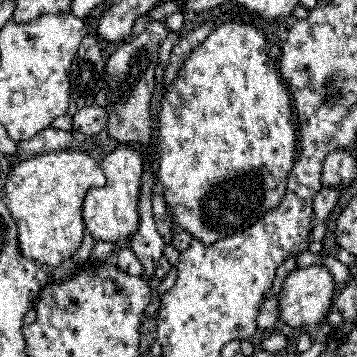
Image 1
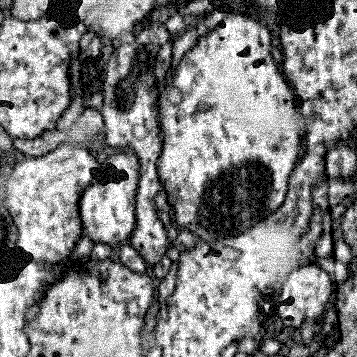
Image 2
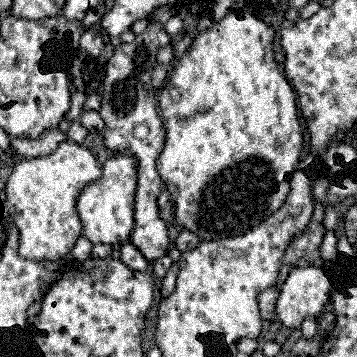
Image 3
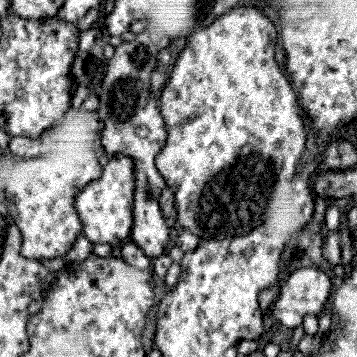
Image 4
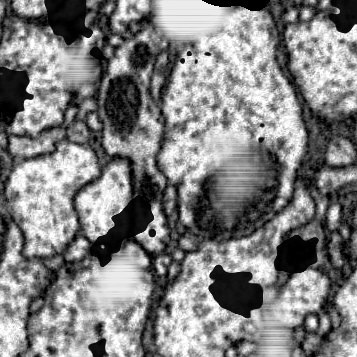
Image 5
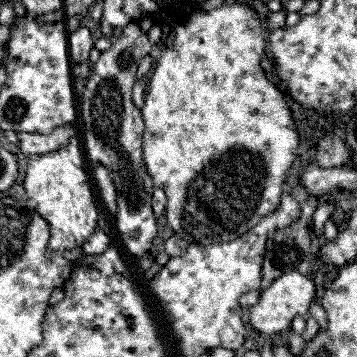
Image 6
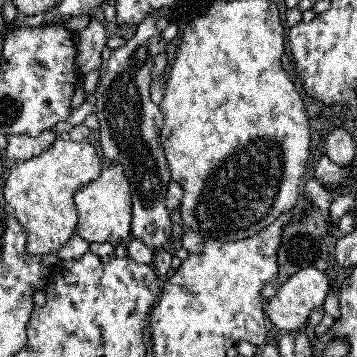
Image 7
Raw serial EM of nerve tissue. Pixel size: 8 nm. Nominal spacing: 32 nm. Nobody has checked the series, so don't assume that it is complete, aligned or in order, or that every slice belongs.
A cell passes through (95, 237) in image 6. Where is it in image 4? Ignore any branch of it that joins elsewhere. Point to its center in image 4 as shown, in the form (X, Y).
(79, 251)

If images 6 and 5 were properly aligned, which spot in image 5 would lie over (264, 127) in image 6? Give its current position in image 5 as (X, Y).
(281, 123)

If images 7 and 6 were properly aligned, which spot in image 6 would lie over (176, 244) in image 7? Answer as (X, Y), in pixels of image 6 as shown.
(160, 248)

